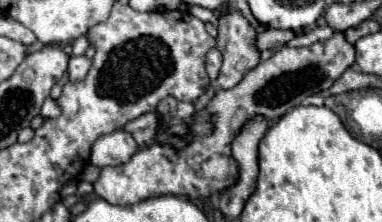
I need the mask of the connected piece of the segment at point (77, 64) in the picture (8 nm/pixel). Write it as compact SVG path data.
M71 56L69 60L69 80L71 82L77 82L77 80L83 80L87 76L91 68L91 60L87 56Z

